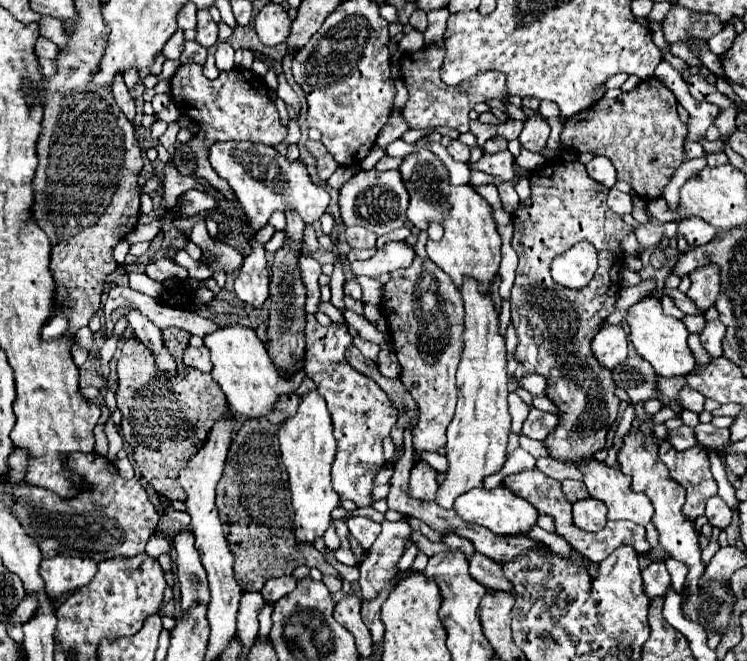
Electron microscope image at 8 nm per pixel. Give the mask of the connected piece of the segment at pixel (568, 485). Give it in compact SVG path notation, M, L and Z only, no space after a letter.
M565 479L565 481L561 483L561 487L563 487L563 495L567 497L569 503L575 503L575 501L579 501L579 499L587 499L587 497L589 497L589 493L587 493L583 481Z

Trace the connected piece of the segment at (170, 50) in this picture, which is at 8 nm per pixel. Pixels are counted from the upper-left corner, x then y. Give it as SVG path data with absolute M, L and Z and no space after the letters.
M177 29L173 33L173 37L165 43L165 47L163 47L161 53L165 55L165 59L177 59L181 55L181 45L183 45L183 31Z

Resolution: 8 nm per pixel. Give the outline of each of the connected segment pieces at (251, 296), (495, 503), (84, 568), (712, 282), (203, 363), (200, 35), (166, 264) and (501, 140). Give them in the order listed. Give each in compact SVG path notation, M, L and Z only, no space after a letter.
M253 239L249 243L251 243L251 253L245 259L245 263L235 279L235 293L243 303L249 303L253 307L261 307L269 295L269 291L267 291L269 275L267 275L265 249L263 249L263 245L255 243Z
M503 485L489 489L489 491L487 489L471 489L471 491L467 491L467 493L463 493L455 499L453 509L463 521L483 525L483 527L487 527L487 529L491 529L493 533L499 533L499 535L527 533L535 525L537 515L539 515L537 509L533 509L533 505L529 505L529 501L517 497L515 493L511 493Z
M63 557L45 559L39 565L39 575L45 581L45 593L53 605L65 593L87 585L97 573L97 563L81 557Z
M705 265L689 273L691 287L687 291L687 297L695 301L699 309L709 309L719 293L721 293L721 269L717 265Z
M191 335L189 337L189 345L185 349L185 361L183 361L183 365L193 367L193 369L199 369L203 373L209 373L211 371L209 351L205 349L201 337L197 337L197 335Z
M197 11L197 43L203 47L213 47L217 43L217 23L207 11Z
M167 257L163 259L157 259L157 261L151 261L145 269L145 273L151 277L151 279L157 279L157 281L165 281L169 277L177 277L179 281L185 281L187 279L187 269L177 265L175 261L169 261Z
M495 135L493 139L487 139L485 141L485 145L483 145L483 151L487 151L487 153L499 153L499 151L503 151L503 149L507 149L507 139L505 137L499 137L499 135Z

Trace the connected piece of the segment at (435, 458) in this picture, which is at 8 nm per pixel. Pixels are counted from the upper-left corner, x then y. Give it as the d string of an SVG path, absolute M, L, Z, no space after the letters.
M423 452L421 457L438 472L445 472L448 467L448 460L446 456L440 455L436 452Z

